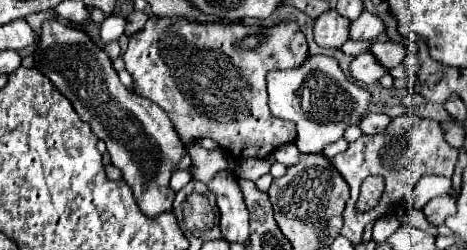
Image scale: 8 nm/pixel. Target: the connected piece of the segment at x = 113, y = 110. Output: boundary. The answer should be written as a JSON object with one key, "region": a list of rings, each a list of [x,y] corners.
{"region":[[[61,20],[43,22],[33,60],[33,68],[49,76],[59,92],[73,102],[79,118],[87,122],[101,140],[105,140],[111,162],[123,172],[123,178],[131,186],[141,212],[149,218],[169,212],[175,200],[169,180],[175,172],[175,164],[185,154],[185,144],[181,144],[163,108],[129,92],[119,82],[111,58],[99,46],[95,46],[83,30]]]}

